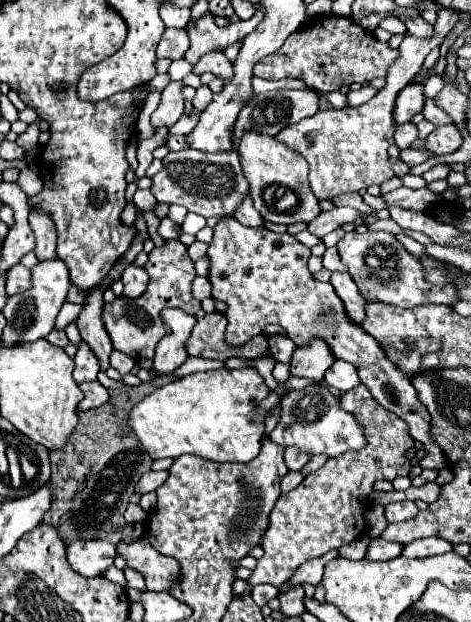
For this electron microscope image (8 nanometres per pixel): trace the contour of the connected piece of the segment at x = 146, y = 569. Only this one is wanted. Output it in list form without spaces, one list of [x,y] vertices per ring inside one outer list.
[[[145,539],[133,543],[117,543],[115,549],[131,569],[145,577],[149,591],[167,591],[167,587],[179,575],[179,563],[173,557],[165,557],[155,551]]]

